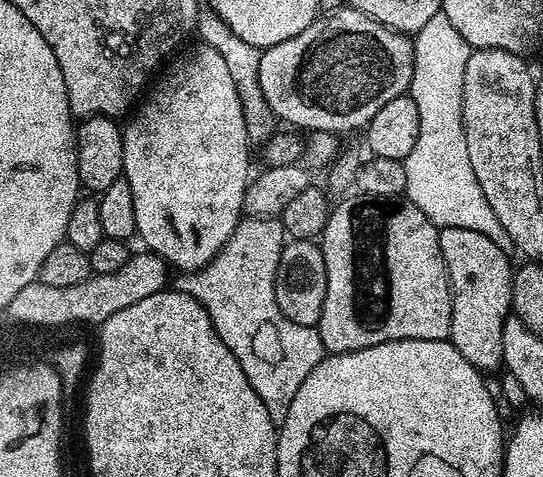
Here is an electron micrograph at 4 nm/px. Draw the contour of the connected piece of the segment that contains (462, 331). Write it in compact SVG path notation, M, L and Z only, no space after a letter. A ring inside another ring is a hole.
M442 228L439 232L441 256L447 269L447 279L451 281L451 337L450 342L480 372L500 369L503 366L503 341L505 322L512 313L513 265L507 257L508 251L497 248L489 236L481 236L473 228Z

